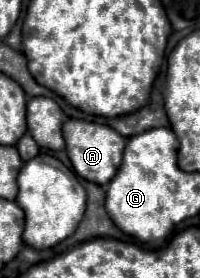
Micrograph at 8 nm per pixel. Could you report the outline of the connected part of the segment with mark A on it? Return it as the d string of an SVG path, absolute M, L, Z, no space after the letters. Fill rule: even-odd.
M68 120L62 126L62 134L66 138L66 152L72 162L72 168L80 178L88 182L96 182L100 186L108 184L110 178L114 178L118 166L122 164L122 150L126 146L124 136L120 136L114 128L106 124L96 124L88 120Z

